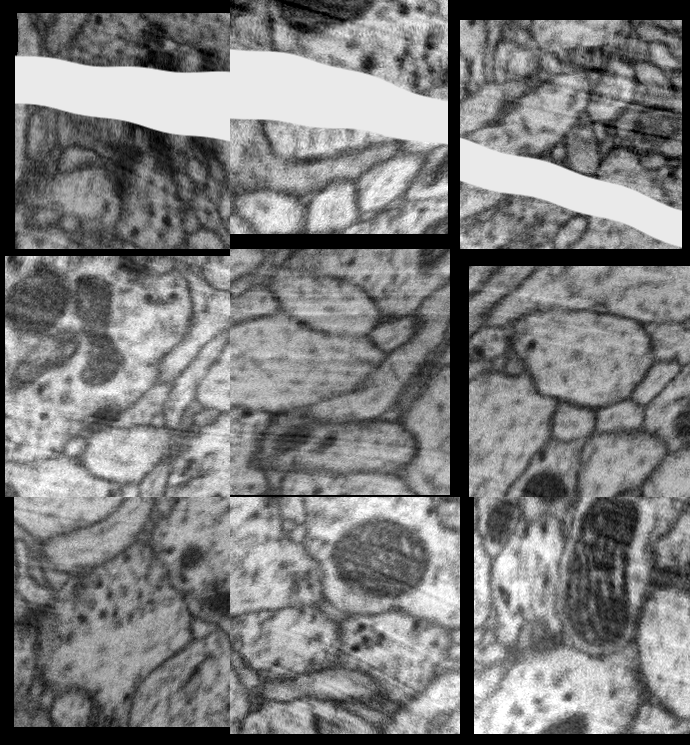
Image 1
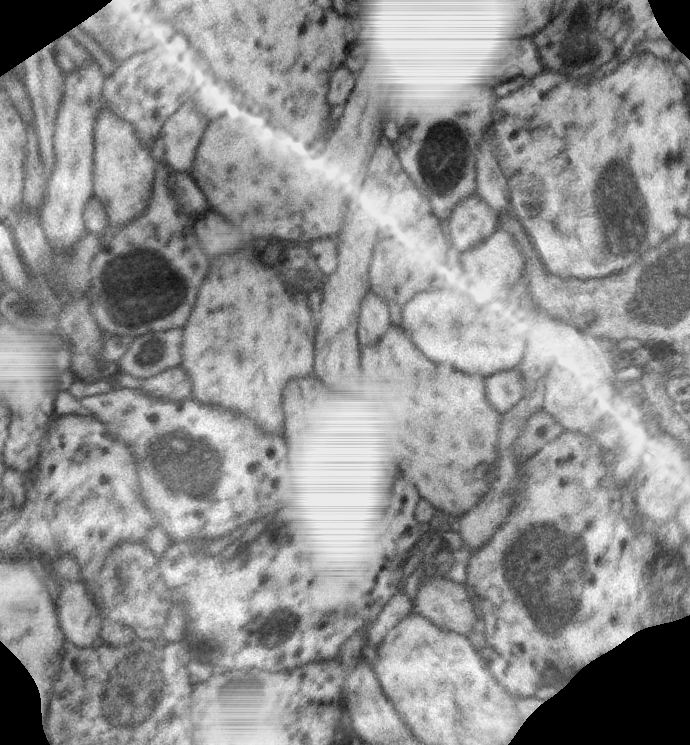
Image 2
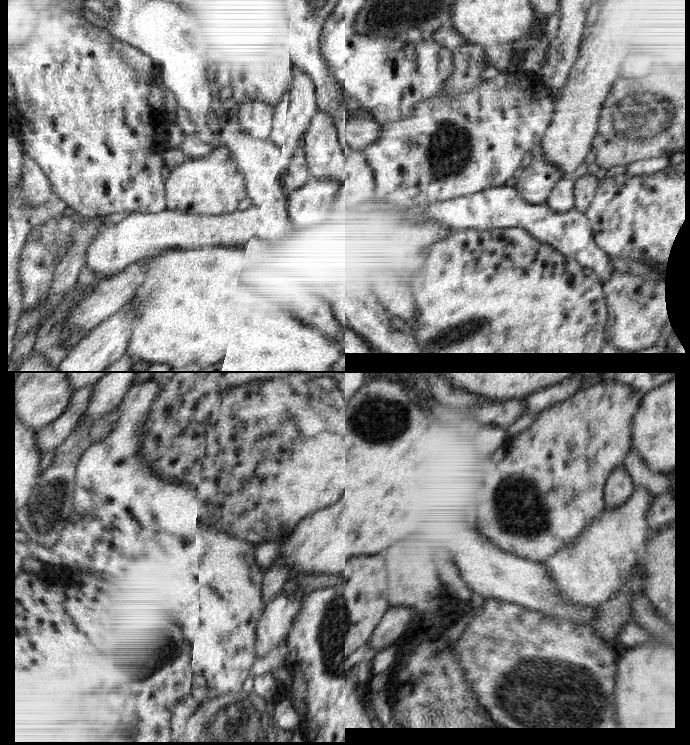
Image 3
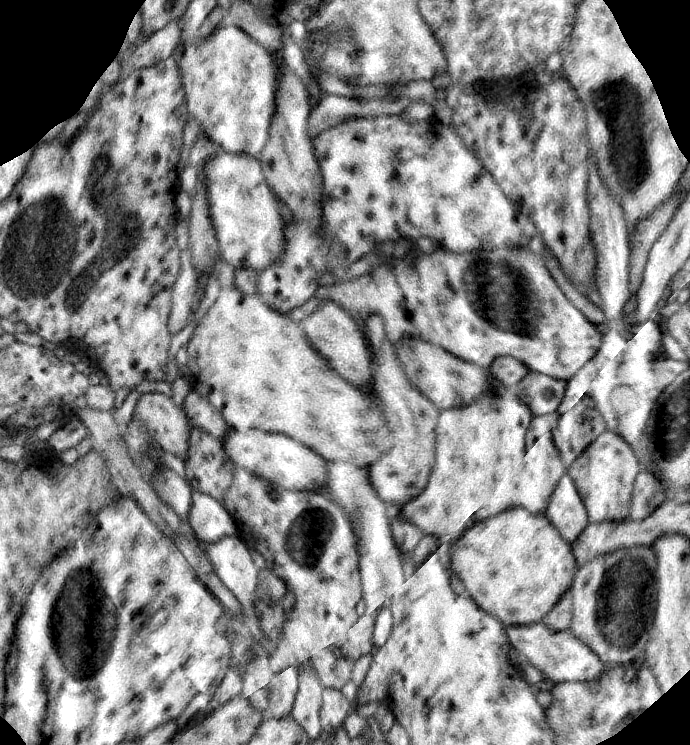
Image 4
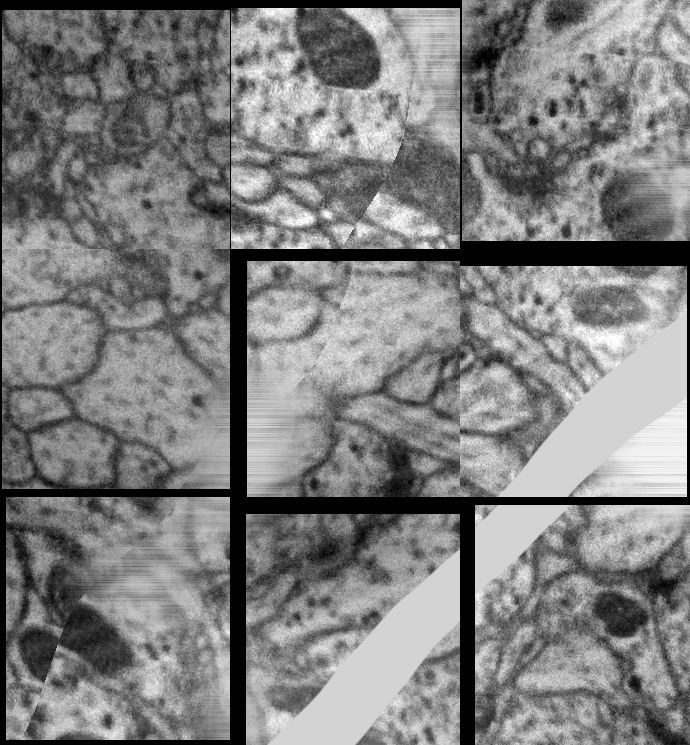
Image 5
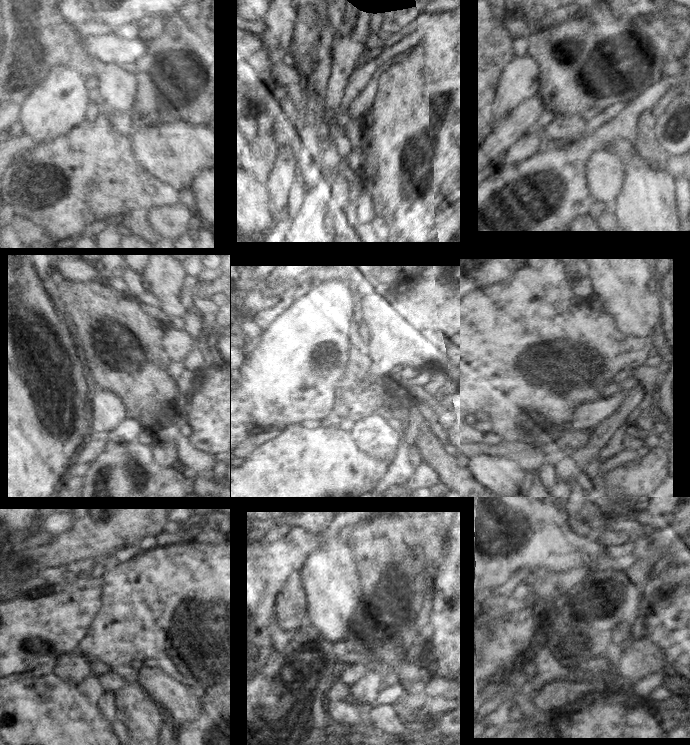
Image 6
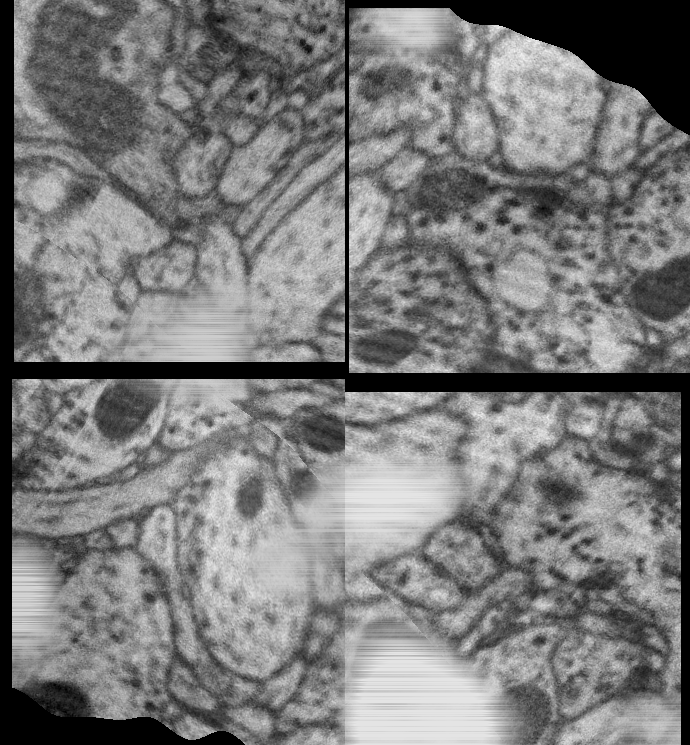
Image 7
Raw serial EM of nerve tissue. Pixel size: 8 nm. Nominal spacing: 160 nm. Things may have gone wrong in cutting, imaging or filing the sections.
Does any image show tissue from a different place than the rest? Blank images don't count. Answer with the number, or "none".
6

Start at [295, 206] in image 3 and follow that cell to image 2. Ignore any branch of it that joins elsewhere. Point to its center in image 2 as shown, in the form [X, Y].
[492, 268]

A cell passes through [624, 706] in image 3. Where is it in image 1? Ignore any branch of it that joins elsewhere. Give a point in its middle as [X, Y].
[680, 666]

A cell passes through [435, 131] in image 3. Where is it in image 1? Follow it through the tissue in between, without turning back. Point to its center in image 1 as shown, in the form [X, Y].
[536, 122]

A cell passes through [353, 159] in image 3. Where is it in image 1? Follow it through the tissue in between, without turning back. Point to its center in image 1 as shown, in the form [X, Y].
[387, 181]

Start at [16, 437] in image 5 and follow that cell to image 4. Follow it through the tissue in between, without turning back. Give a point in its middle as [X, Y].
[647, 493]

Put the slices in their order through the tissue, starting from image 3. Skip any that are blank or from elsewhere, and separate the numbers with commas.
3, 7, 2, 1, 4, 5

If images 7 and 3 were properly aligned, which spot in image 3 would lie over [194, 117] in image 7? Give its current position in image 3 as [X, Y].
[220, 97]

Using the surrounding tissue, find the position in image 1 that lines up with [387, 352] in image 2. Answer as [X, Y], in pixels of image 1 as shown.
[340, 355]

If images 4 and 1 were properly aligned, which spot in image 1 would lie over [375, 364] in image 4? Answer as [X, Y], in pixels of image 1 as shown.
[354, 422]

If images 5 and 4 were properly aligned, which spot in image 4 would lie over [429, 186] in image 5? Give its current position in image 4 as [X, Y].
[147, 435]

